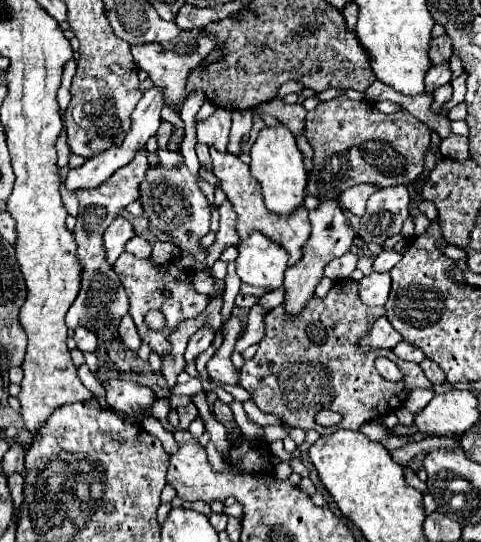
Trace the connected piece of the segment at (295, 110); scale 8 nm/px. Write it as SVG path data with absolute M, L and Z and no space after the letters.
M272 100L268 104L262 104L260 110L272 114L276 120L284 122L292 134L296 136L298 148L304 154L304 158L312 158L312 148L304 136L304 118L306 118L306 108L300 104L284 104L284 100Z

